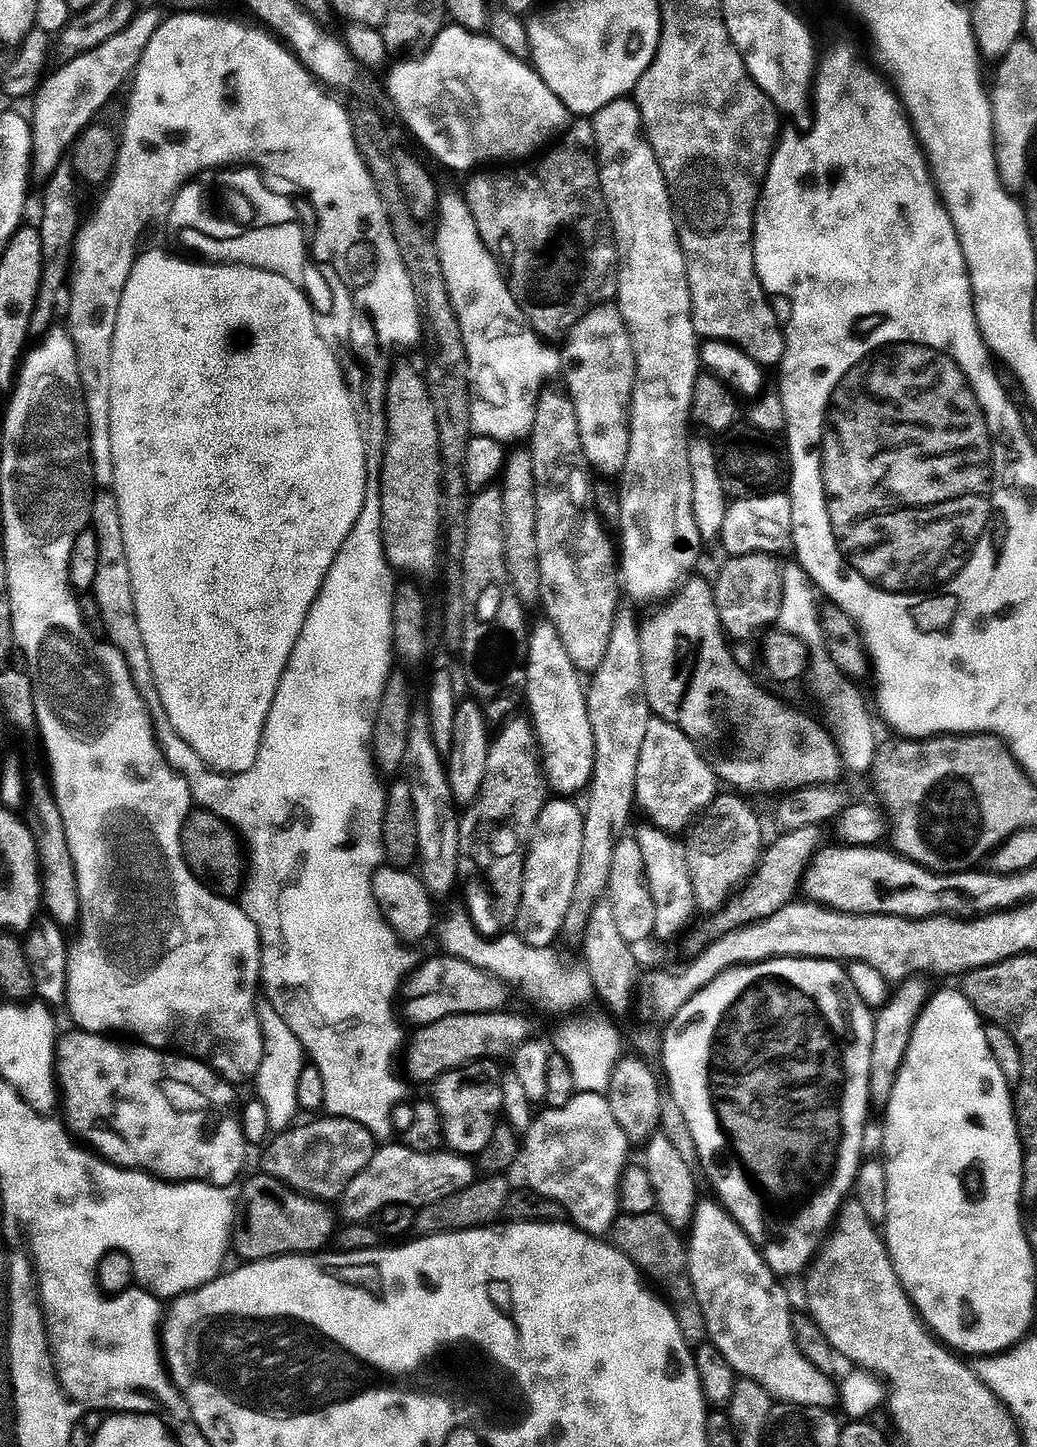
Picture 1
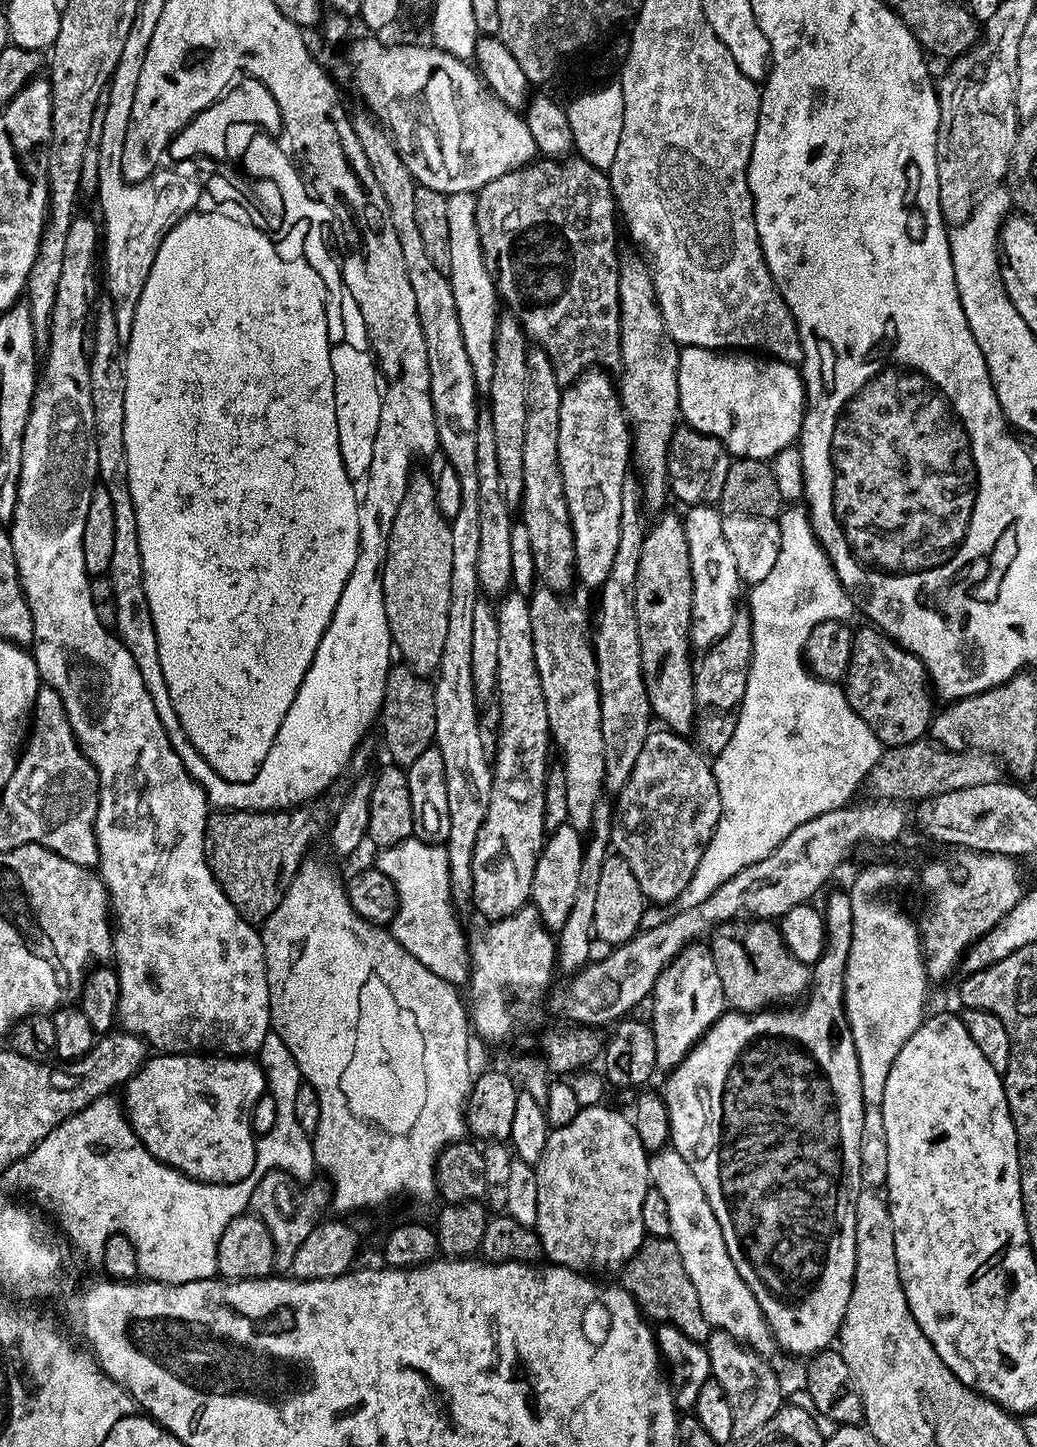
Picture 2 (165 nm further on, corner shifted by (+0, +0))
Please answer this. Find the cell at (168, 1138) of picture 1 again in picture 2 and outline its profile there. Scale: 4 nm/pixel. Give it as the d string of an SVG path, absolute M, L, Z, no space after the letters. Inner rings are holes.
M156 1054L149 1059L144 1068L123 1089L122 1103L126 1109L128 1120L136 1131L136 1139L140 1140L150 1150L154 1159L161 1164L176 1169L177 1172L188 1176L192 1180L199 1180L201 1184L237 1184L248 1179L253 1174L255 1166L252 1164L252 1146L257 1143L258 1135L253 1128L253 1116L259 1100L268 1092L268 1077L264 1075L263 1067L252 1058L221 1058L216 1054L185 1054L169 1056Z

